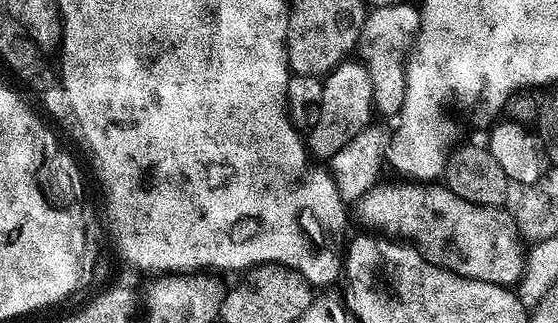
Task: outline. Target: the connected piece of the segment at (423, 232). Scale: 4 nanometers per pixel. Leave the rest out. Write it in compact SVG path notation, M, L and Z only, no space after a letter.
M386 181L378 182L377 186L368 191L361 199L358 199L355 204L355 219L362 223L362 228L368 229L373 233L380 233L385 237L396 237L401 241L408 241L412 246L416 247L420 251L421 256L427 261L431 261L436 267L446 267L451 273L456 275L462 275L468 279L478 279L479 281L487 281L488 283L494 283L500 287L509 287L513 285L513 282L521 275L521 270L526 270L527 259L517 245L519 244L519 236L517 233L517 221L512 214L508 215L508 210L505 207L484 207L483 205L475 205L471 201L463 201L463 197L459 197L455 193L451 193L449 188L444 185L438 185L433 181L397 181L401 183L385 183Z

